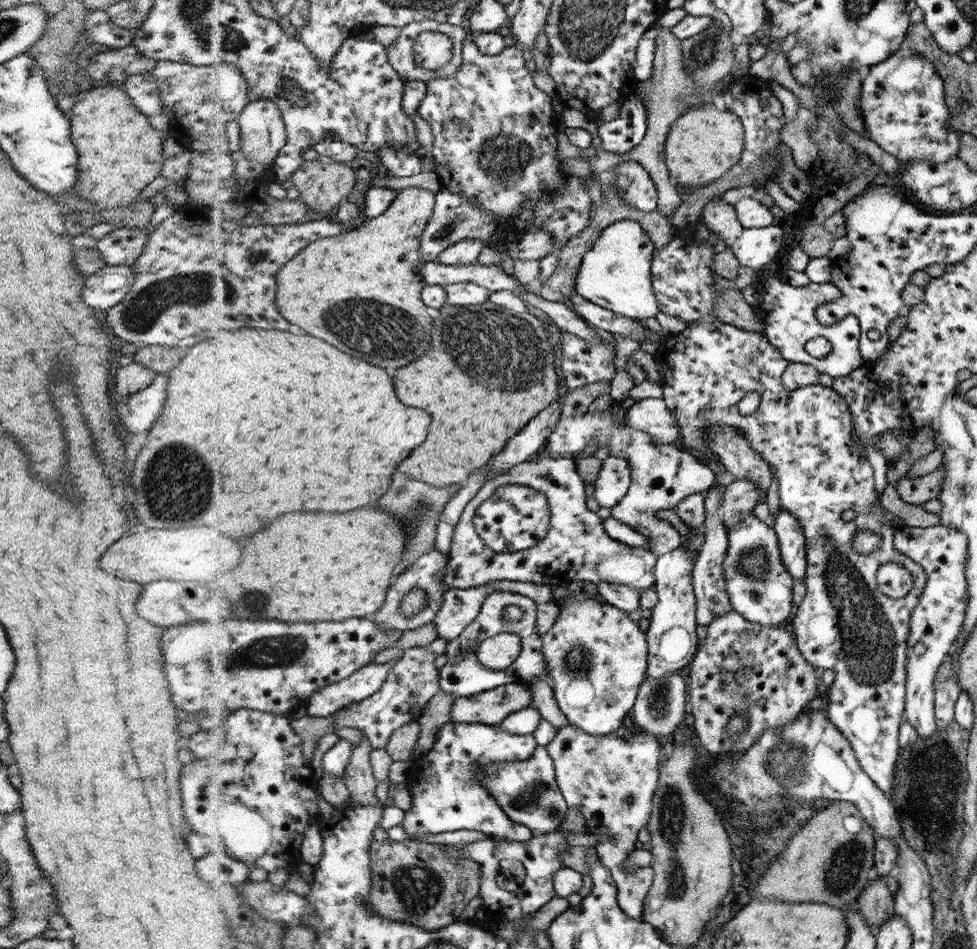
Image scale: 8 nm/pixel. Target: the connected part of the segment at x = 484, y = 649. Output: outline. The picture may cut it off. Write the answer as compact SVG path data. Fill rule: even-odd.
M500 632L490 636L478 646L478 657L490 669L504 671L521 653L521 640L518 634Z

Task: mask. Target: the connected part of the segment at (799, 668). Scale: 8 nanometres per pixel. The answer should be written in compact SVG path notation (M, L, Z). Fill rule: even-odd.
M734 609L725 615L718 615L707 624L707 636L696 651L695 658L687 666L688 707L693 714L690 724L700 739L700 744L708 752L716 755L739 755L755 743L755 738L766 729L775 729L788 723L807 709L809 702L820 696L822 670L810 664L797 647L795 635L790 627L770 626L746 620ZM735 712L747 714L747 731L732 737L725 729L727 722Z

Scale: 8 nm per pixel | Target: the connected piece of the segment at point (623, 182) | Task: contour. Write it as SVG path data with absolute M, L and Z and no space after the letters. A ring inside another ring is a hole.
M626 159L614 169L615 186L625 202L644 211L657 208L657 188L650 173L637 160Z

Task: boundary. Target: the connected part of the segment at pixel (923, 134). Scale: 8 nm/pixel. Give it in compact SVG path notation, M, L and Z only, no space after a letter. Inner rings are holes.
M905 46L888 60L876 63L869 68L869 74L861 85L859 111L863 118L863 125L867 138L876 142L888 154L895 156L902 163L944 163L956 157L960 148L961 133L951 128L955 110L946 103L947 82L939 76L939 70L926 56Z

